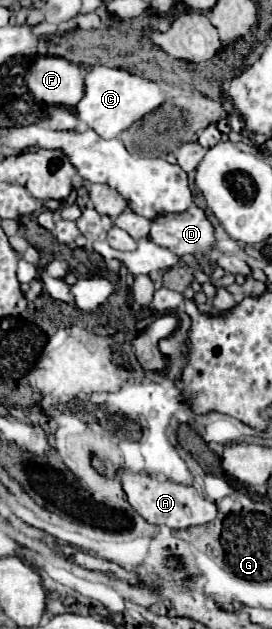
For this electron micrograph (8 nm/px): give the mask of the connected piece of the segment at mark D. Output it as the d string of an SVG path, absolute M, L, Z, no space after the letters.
M191 205L183 213L167 213L153 219L149 239L179 257L203 255L215 247L215 227L203 209Z

